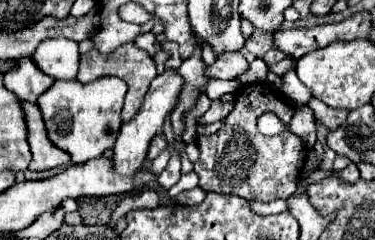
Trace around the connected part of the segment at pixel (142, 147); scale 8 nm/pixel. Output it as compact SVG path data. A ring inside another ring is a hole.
M166 70L162 76L156 76L152 80L140 110L136 112L136 116L132 120L124 122L122 128L120 128L120 134L118 134L118 140L116 140L116 146L114 146L114 170L120 176L134 176L142 168L142 164L146 160L148 144L158 132L162 132L164 116L172 110L180 90L182 90L182 76L176 70L172 70L172 72Z

